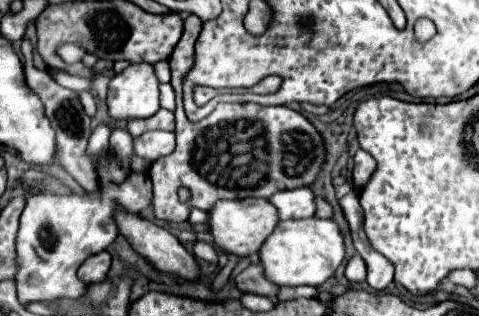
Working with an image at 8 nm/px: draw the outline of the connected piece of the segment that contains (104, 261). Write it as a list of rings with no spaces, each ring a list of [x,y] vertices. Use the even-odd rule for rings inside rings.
[[[108,251],[88,257],[78,269],[78,279],[82,279],[86,285],[104,281],[108,275],[108,269],[110,269],[110,261],[112,261],[112,257]]]

